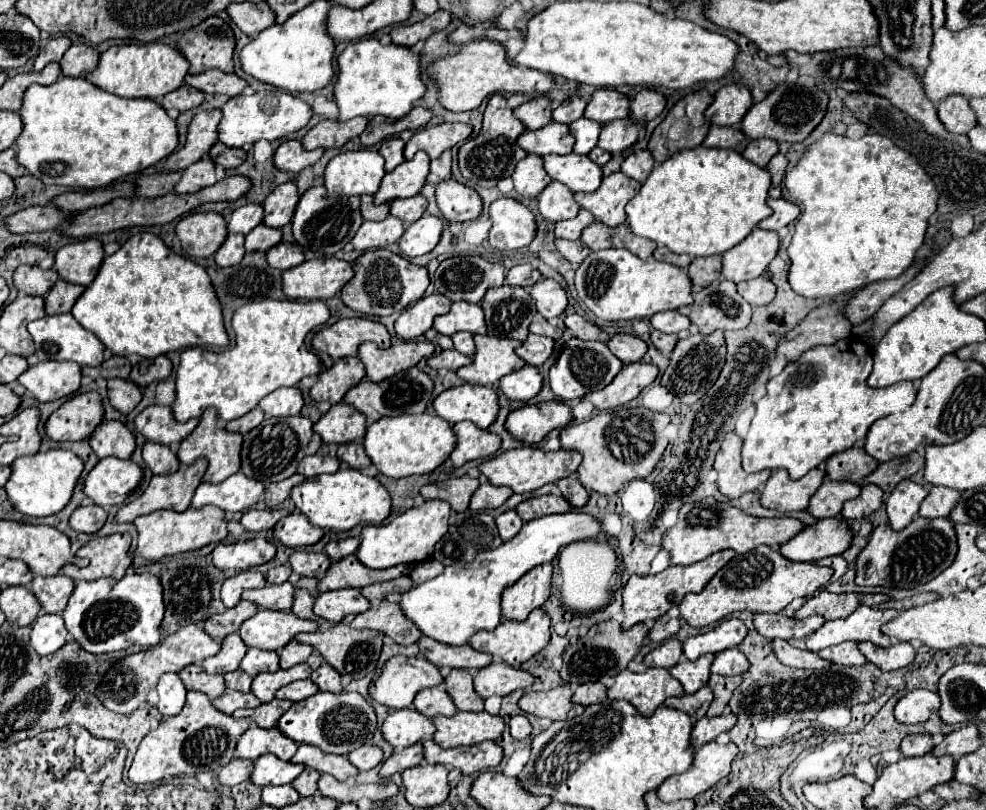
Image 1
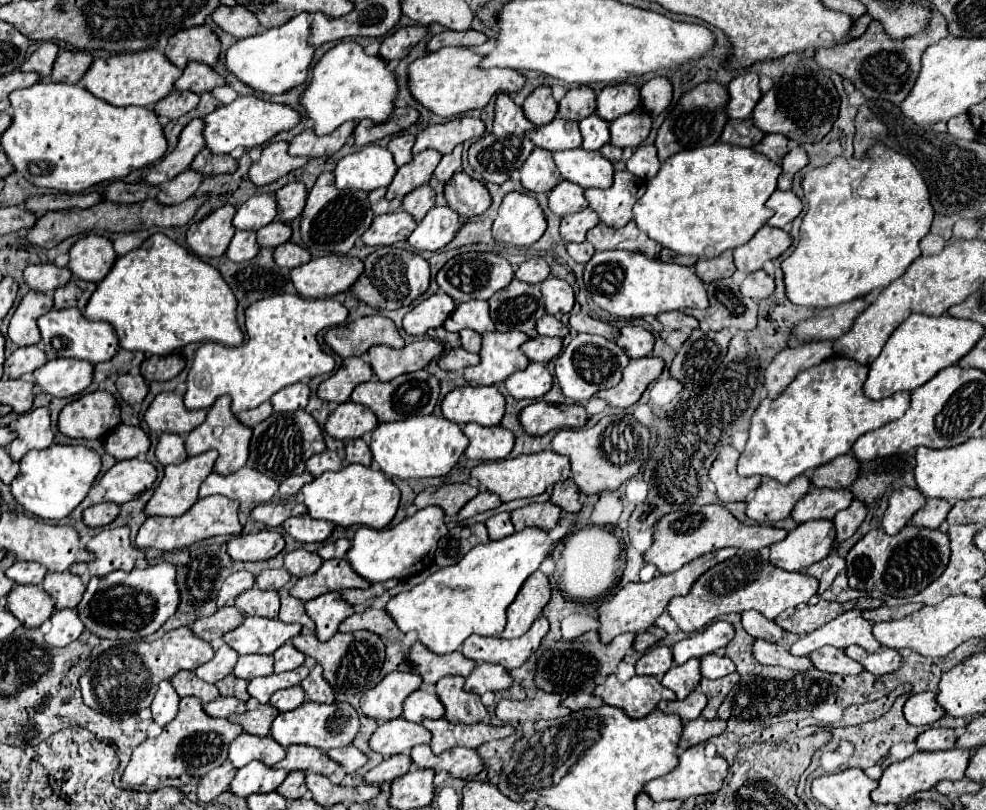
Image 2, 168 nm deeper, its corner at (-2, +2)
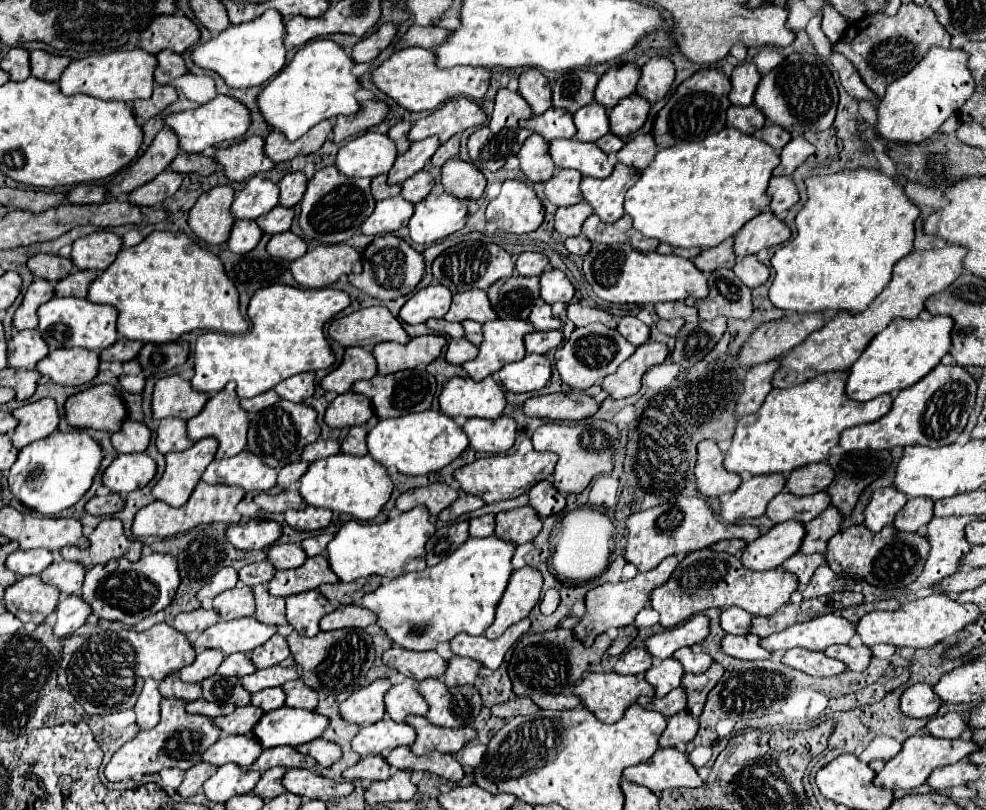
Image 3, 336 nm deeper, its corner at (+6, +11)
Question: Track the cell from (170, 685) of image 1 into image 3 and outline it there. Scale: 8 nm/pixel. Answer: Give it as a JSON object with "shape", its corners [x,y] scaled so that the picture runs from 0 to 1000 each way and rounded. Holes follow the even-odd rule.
{"shape":[[[149,837],[145,854],[141,857],[141,864],[135,874],[137,881],[139,881],[139,894],[145,896],[147,901],[155,899],[161,891],[161,867],[163,867],[161,842]]]}

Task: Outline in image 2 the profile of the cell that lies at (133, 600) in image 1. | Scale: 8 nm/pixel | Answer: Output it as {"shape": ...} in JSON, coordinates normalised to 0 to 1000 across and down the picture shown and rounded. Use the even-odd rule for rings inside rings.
{"shape":[[[165,693],[131,707],[115,705],[106,712],[92,712],[78,752],[90,781],[102,789],[137,791],[155,784],[180,754],[180,747],[182,725],[177,717],[177,700]]]}

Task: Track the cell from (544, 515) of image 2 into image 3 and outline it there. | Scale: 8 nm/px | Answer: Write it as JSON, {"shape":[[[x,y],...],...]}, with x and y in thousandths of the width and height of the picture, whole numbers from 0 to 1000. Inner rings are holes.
{"shape":[[[532,622],[522,630],[512,630],[502,637],[504,649],[502,659],[512,667],[522,667],[522,672],[530,672],[541,667],[549,657],[549,640],[539,622]]]}

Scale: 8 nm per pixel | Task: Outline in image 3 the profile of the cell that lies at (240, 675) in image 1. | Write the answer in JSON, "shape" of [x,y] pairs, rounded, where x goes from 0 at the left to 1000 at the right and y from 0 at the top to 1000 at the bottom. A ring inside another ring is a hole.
{"shape":[[[222,832],[212,835],[204,842],[206,847],[206,862],[214,867],[234,867],[238,872],[248,872],[255,864],[255,857],[244,847],[242,837],[226,837]]]}

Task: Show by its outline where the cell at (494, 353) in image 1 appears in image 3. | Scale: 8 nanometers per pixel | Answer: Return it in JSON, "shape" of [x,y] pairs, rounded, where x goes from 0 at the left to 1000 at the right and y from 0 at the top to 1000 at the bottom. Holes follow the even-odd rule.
{"shape":[[[500,395],[490,400],[490,422],[482,444],[472,447],[470,454],[480,469],[490,469],[508,457],[516,447],[532,440],[530,415],[541,410],[539,398],[530,395]]]}

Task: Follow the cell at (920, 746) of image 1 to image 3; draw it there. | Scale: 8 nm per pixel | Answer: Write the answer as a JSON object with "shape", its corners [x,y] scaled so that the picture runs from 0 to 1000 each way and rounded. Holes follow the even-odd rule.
{"shape":[[[962,879],[958,884],[948,884],[940,891],[936,899],[938,906],[948,909],[948,911],[973,911],[975,904],[981,899],[981,891],[975,881]]]}

